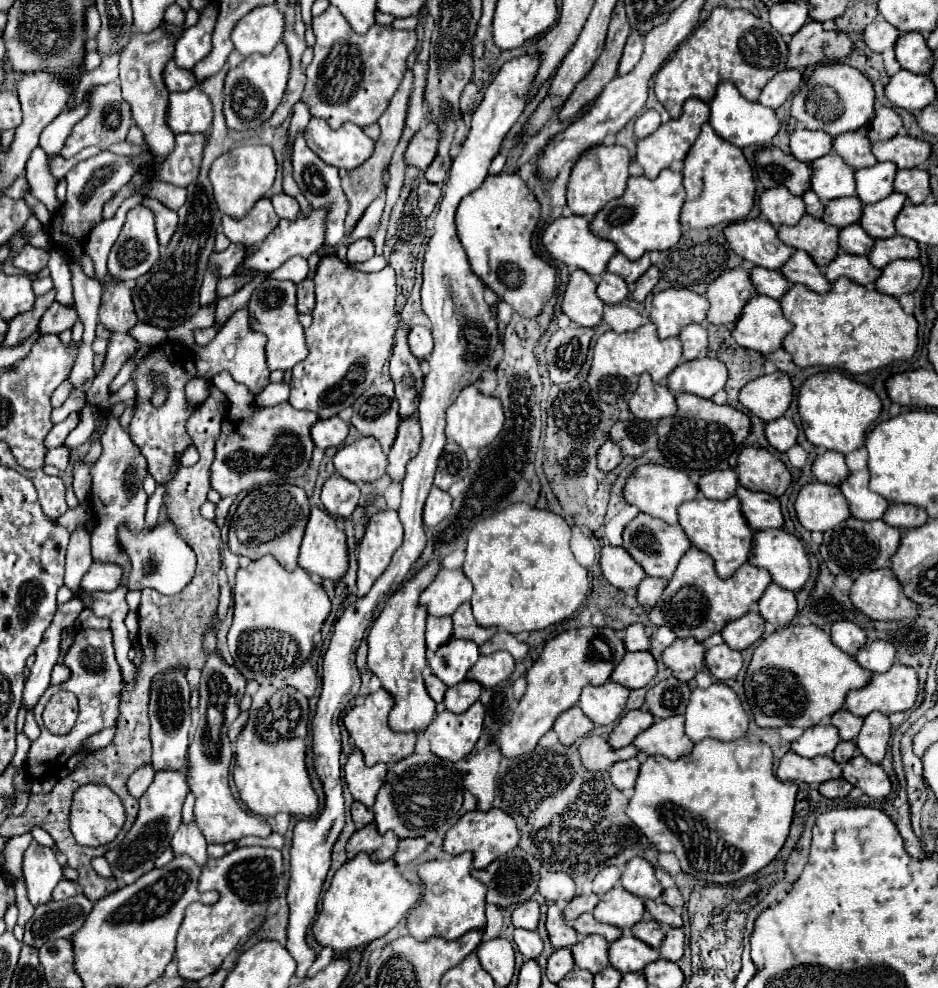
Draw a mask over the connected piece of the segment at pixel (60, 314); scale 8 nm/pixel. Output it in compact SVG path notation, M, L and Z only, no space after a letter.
M52 302L52 306L46 310L46 314L40 320L42 334L60 334L64 330L72 330L78 322L78 310L76 306L64 306L60 302Z

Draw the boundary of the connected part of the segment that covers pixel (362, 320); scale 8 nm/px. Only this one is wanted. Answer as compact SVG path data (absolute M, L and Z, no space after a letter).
M326 256L320 260L316 276L316 308L312 312L312 326L306 330L308 358L292 368L290 380L290 404L296 410L312 410L320 418L338 416L344 408L352 406L358 396L374 382L374 378L382 372L384 362L392 354L394 332L398 324L398 314L394 312L396 300L396 278L394 270L386 266L380 272L358 272L342 262L338 256Z

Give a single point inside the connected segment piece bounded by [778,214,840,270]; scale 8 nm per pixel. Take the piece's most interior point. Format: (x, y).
(820, 240)

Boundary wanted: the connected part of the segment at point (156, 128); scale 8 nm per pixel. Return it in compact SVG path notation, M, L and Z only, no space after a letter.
M157 28L150 34L132 32L128 44L120 50L120 86L122 96L132 106L132 118L138 128L144 132L144 138L154 154L154 162L160 162L174 148L174 134L168 128L168 90L164 84L164 68L168 60L174 56L176 36L172 32L164 32Z

